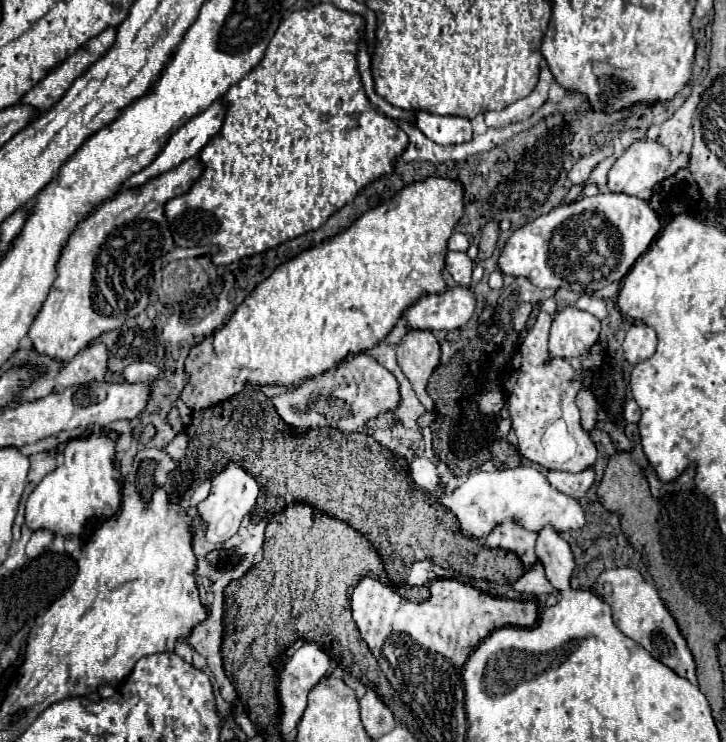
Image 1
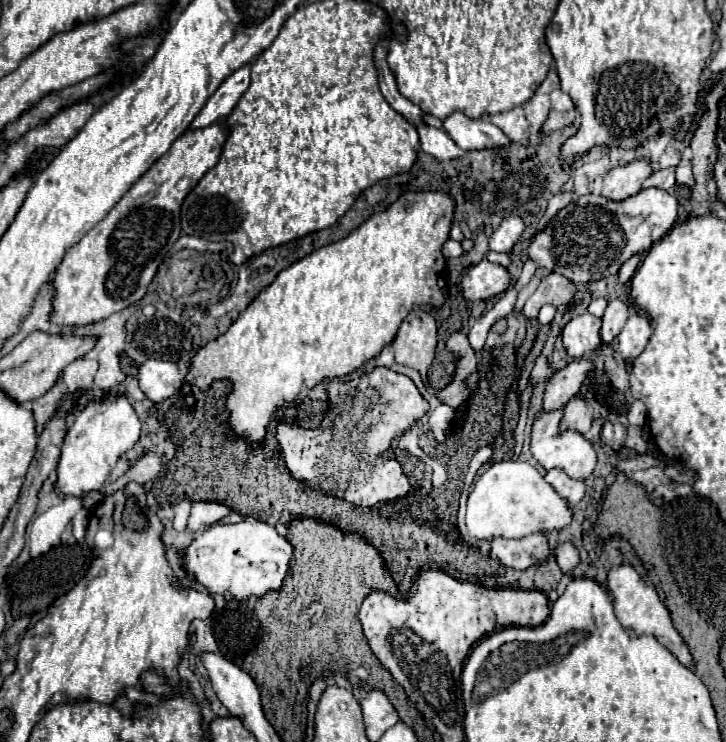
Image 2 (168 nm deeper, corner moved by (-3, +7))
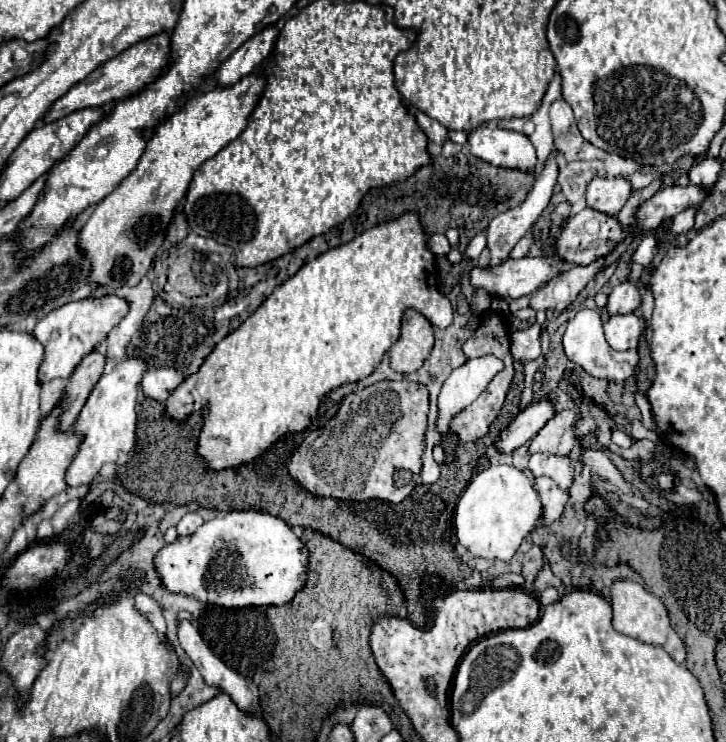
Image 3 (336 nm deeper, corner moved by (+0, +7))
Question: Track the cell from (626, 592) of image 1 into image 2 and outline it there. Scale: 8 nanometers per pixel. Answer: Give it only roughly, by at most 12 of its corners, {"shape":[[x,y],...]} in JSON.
{"shape":[[632,565],[608,589],[622,627],[652,635],[684,667],[692,655],[656,589]]}

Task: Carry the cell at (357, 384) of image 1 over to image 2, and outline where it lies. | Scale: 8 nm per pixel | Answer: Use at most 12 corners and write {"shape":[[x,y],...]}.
{"shape":[[388,367],[330,379],[318,429],[276,425],[286,467],[360,507],[404,497],[380,459],[428,411]]}

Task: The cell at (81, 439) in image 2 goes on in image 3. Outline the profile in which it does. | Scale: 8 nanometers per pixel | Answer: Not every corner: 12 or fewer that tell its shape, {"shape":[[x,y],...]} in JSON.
{"shape":[[127,357],[103,373],[75,431],[85,439],[65,481],[93,483],[133,451],[137,389],[147,371]]}

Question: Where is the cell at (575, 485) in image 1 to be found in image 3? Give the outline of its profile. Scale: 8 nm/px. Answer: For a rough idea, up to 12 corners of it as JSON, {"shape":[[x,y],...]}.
{"shape":[[549,477],[533,481],[541,495],[541,525],[561,517],[569,499]]}

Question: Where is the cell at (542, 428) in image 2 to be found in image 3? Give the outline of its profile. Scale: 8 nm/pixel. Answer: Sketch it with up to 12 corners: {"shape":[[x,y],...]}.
{"shape":[[535,453],[533,477],[551,477],[561,489],[573,481],[571,457]]}

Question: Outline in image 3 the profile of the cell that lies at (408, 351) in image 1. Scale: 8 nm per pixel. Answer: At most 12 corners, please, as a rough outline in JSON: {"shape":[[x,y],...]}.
{"shape":[[415,309],[403,315],[389,349],[391,369],[411,373],[433,349],[433,325]]}

